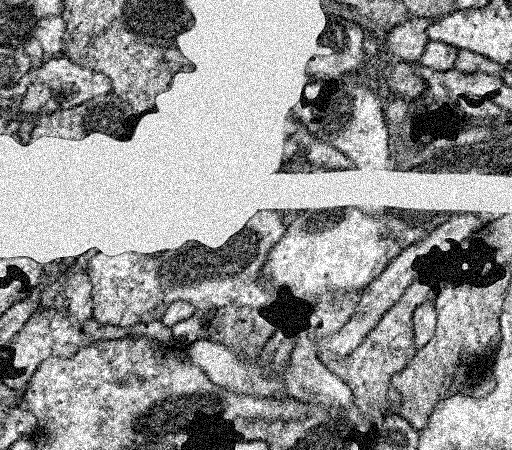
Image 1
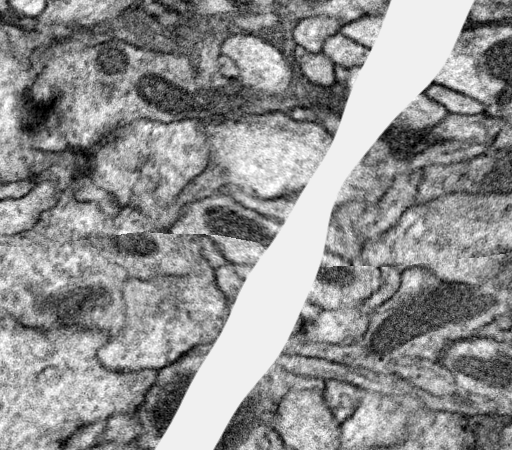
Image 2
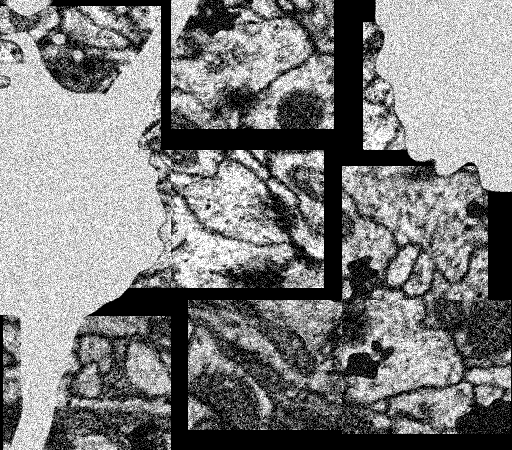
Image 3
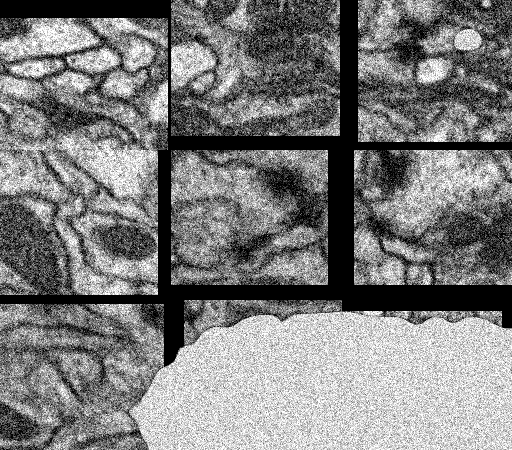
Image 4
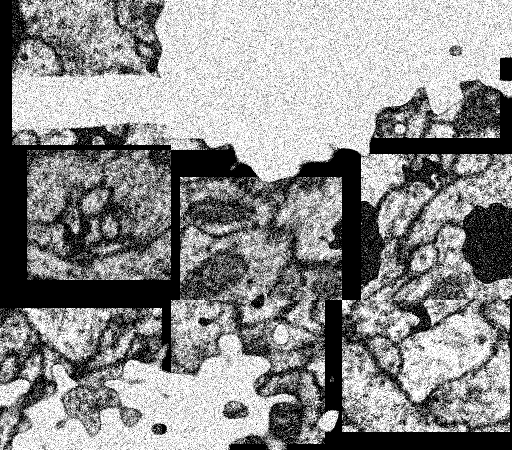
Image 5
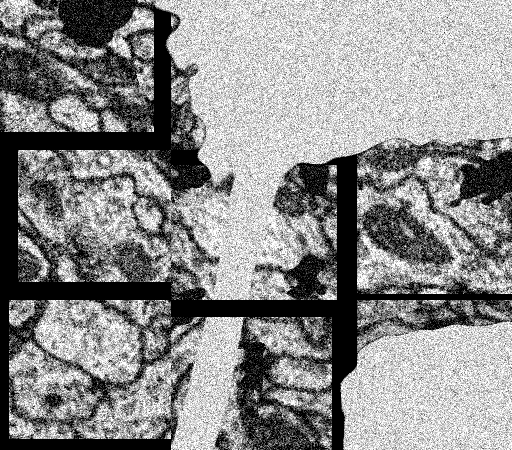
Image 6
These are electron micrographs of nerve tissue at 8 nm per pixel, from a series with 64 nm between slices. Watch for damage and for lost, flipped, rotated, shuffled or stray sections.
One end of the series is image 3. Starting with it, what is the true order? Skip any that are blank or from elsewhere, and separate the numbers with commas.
3, 4, 2, 5, 6, 1

